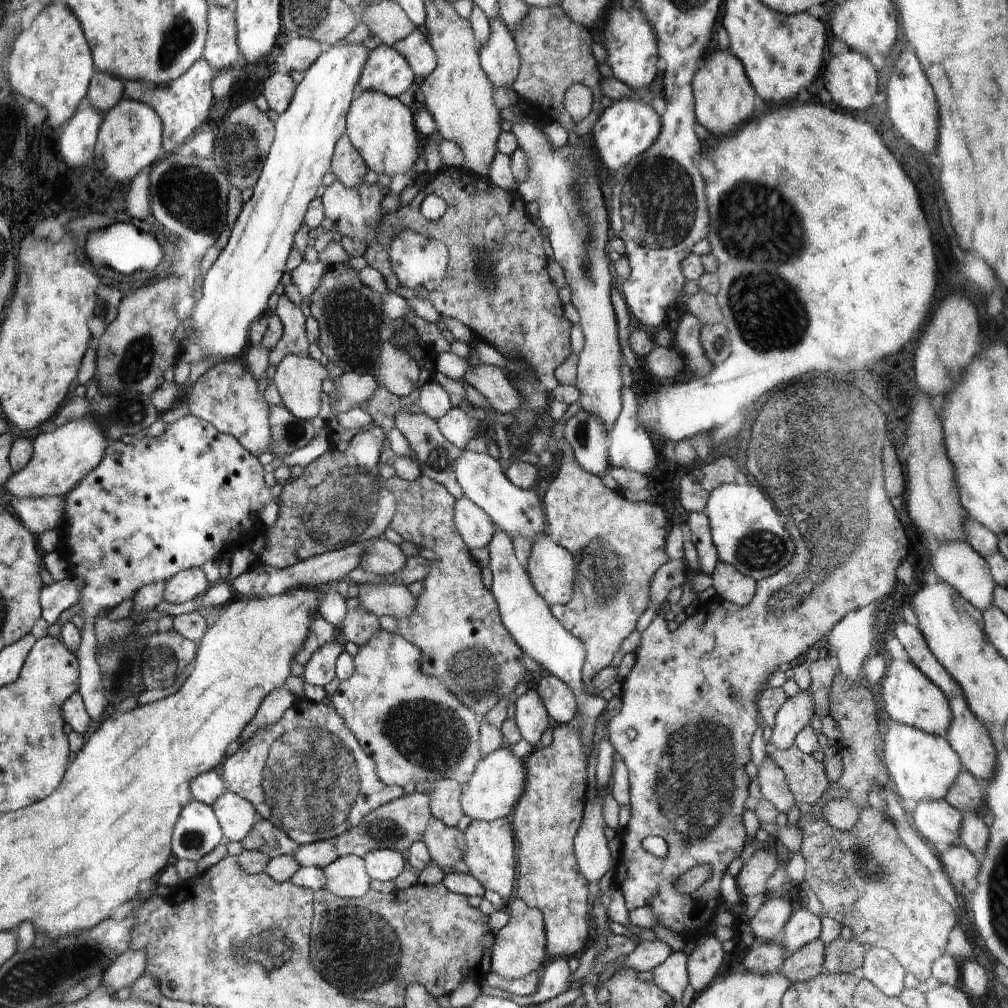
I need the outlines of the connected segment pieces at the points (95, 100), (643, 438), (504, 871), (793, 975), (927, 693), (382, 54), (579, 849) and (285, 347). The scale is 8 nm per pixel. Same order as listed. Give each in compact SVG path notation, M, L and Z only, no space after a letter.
M95 72L91 81L91 91L88 92L88 101L99 114L106 115L116 108L126 96L126 83L117 77L108 75L108 72Z
M623 388L622 403L622 411L607 434L609 465L652 474L658 466L658 454L651 445L650 436L636 420L638 404L632 388Z
M506 817L494 821L472 819L462 832L462 836L465 842L463 860L469 868L469 875L485 890L498 893L504 900L504 906L508 906L517 878L516 840L510 819Z
M819 939L812 940L806 946L802 946L798 952L786 957L780 972L792 984L815 978L823 972L825 948L826 946Z
M892 658L881 681L886 712L894 722L945 737L952 723L952 712L946 696L911 662Z
M382 43L368 52L359 85L362 90L399 97L415 80L408 62L393 47Z
M598 791L594 800L586 800L582 824L573 841L578 870L589 883L600 881L608 870L618 867L617 862L612 862L604 834L607 825L602 818L602 802L607 793Z
M284 293L280 296L274 313L282 322L284 335L269 352L269 363L276 367L276 364L288 354L309 357L309 343L305 330L306 318L300 306L294 305Z

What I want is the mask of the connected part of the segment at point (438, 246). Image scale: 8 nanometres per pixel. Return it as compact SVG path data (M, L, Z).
M404 228L388 244L388 254L390 270L392 270L392 274L398 278L398 282L402 286L408 289L423 287L430 291L440 288L449 262L448 248L440 240L422 236L420 232L414 233L414 230Z

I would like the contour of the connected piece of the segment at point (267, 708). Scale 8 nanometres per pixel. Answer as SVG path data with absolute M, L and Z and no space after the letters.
M285 687L272 690L272 692L262 700L258 712L256 712L252 721L244 728L244 731L238 738L238 742L248 742L250 736L254 736L258 730L268 728L270 724L276 724L276 722L284 716L284 712L286 712L292 704L295 704L297 699L298 698L286 690Z

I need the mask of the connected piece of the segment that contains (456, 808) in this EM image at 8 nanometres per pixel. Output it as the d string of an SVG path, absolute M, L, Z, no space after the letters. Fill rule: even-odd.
M453 779L434 780L430 784L432 791L428 796L428 806L432 817L440 820L444 826L456 827L460 822L462 808L460 808L461 786Z

